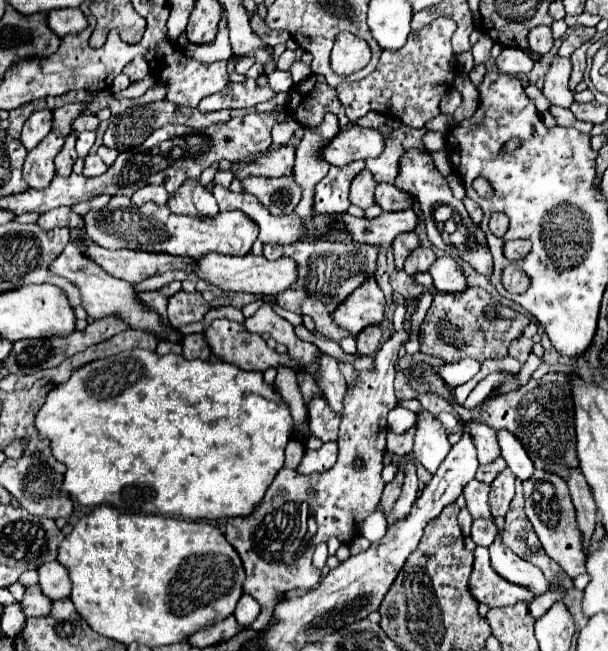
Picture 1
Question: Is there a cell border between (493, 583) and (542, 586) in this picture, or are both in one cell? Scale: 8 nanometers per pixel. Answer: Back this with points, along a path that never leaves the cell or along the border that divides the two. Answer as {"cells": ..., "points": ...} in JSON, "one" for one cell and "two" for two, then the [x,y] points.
{"cells":"two","points":[[489,548],[491,566],[505,580],[530,589],[535,596]]}

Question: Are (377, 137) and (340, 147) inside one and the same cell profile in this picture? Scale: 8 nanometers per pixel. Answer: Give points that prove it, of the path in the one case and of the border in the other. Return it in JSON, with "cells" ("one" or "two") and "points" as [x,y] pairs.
{"cells":"one","points":[[358,142]]}

